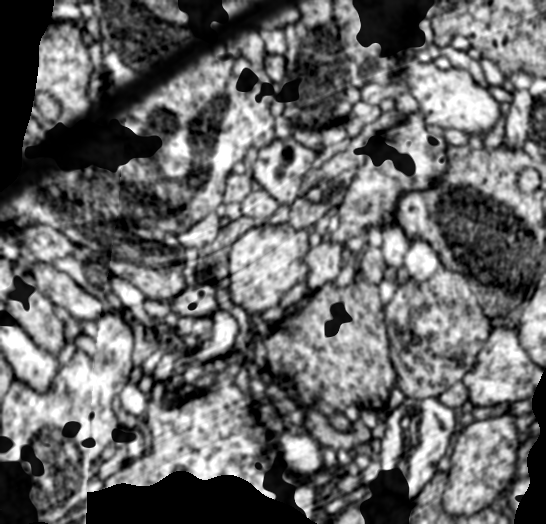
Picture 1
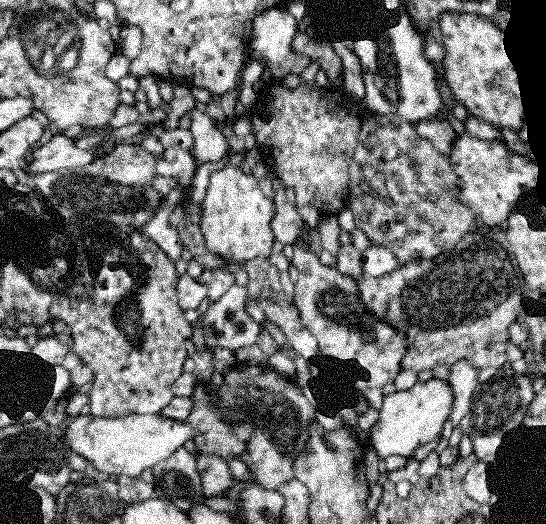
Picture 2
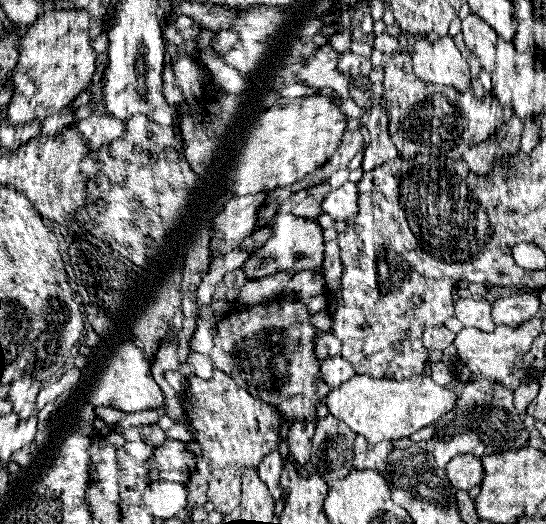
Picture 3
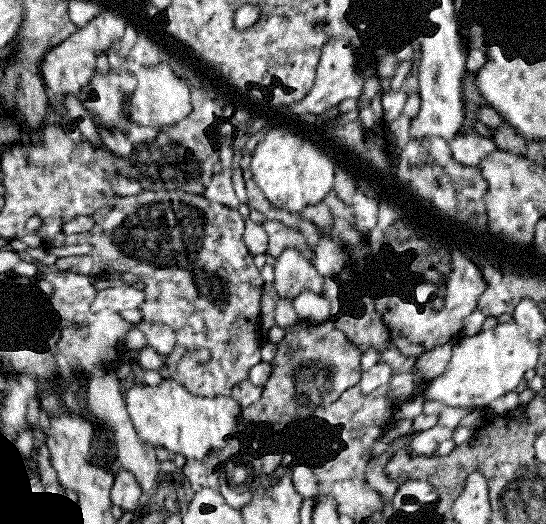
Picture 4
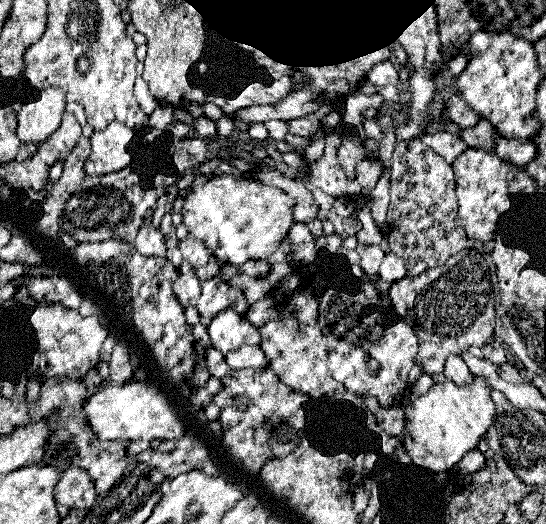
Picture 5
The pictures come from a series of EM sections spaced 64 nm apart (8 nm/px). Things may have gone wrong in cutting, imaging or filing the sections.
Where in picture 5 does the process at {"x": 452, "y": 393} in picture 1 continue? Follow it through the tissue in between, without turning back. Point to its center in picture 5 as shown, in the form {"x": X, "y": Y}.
{"x": 449, "y": 147}

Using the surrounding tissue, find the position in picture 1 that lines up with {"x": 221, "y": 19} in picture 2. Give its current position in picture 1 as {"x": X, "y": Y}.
{"x": 235, "y": 455}

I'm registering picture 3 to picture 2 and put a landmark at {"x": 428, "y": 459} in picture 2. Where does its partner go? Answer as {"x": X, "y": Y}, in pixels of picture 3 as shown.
{"x": 94, "y": 422}

